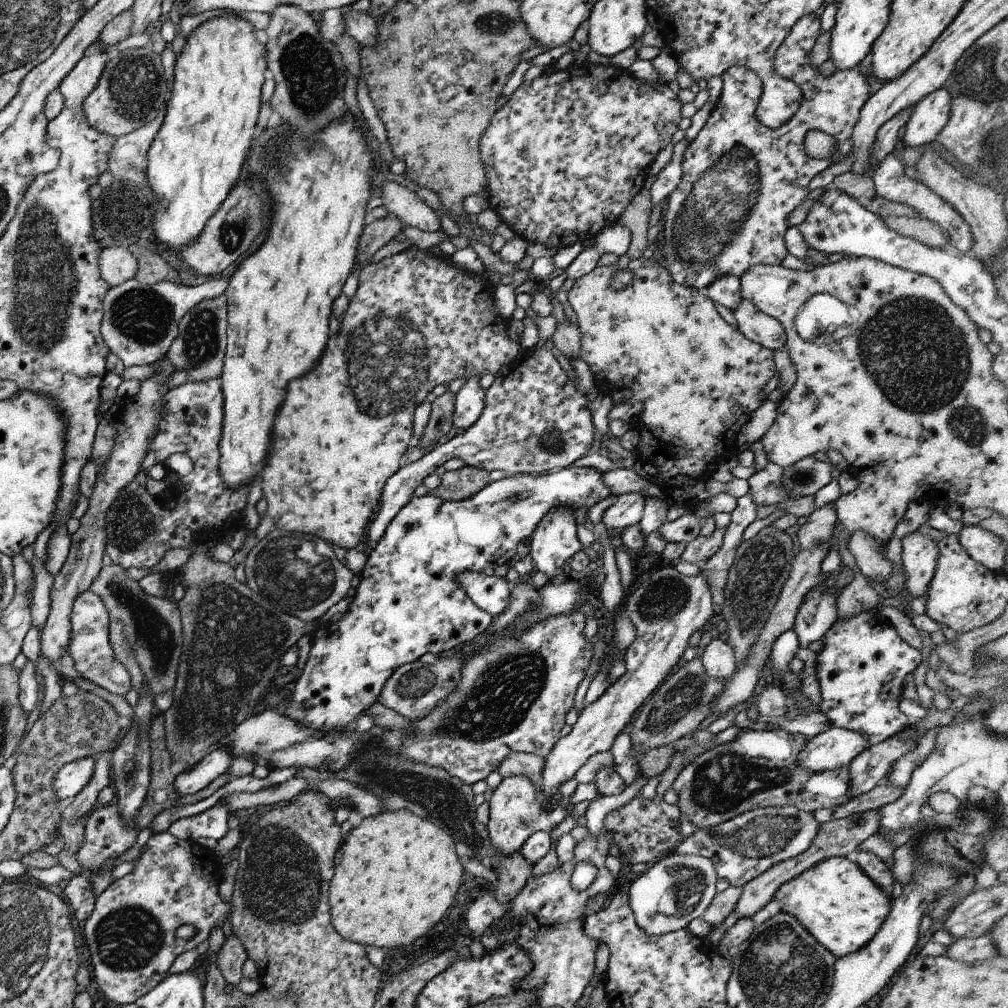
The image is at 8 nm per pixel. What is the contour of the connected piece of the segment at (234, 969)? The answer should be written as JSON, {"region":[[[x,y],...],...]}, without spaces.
{"region":[[[229,936],[216,952],[216,965],[225,984],[231,984],[233,991],[242,979],[241,965],[245,962],[246,952],[240,940]]]}

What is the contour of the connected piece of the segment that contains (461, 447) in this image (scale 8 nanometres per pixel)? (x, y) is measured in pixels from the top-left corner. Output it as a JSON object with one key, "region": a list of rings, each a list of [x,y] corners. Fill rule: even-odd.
{"region":[[[534,346],[530,349],[520,348],[519,352],[507,364],[502,364],[493,375],[492,384],[484,391],[484,407],[481,414],[469,428],[451,433],[418,460],[405,464],[401,462],[401,466],[385,481],[378,509],[366,528],[365,554],[368,554],[380,540],[389,521],[409,502],[413,490],[421,484],[421,480],[431,475],[437,466],[441,466],[449,458],[459,458],[467,466],[486,471],[499,469],[507,474],[530,475],[532,472],[545,472],[551,468],[569,466],[575,459],[585,456],[589,444],[600,438],[585,406],[588,398],[575,390],[565,371],[559,367],[557,360],[547,349]]]}

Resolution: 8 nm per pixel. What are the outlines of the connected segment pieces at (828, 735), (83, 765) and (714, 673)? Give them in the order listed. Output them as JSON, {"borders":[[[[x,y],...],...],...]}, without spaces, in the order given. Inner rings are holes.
{"borders":[[[[831,726],[812,736],[796,761],[813,772],[833,770],[849,764],[868,746],[868,740],[860,732]]],[[[91,757],[65,763],[52,778],[57,799],[74,797],[92,779],[94,764]]],[[[720,633],[704,647],[700,663],[704,673],[714,679],[731,678],[735,672],[733,650]]]]}

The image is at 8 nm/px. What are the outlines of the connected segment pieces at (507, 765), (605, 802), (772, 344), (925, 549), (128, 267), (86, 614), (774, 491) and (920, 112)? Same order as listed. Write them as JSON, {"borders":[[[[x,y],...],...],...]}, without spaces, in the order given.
{"borders":[[[[514,753],[504,758],[498,764],[498,774],[502,779],[505,777],[525,777],[535,791],[537,802],[544,800],[544,790],[542,787],[542,768],[544,759],[527,753]]],[[[639,775],[630,785],[625,785],[621,793],[616,795],[602,795],[588,802],[584,812],[585,828],[590,838],[597,839],[603,831],[602,819],[607,812],[620,807],[635,795],[649,778]]],[[[741,298],[732,310],[736,329],[750,341],[760,344],[773,352],[786,344],[786,336],[776,318],[763,314],[754,304]]],[[[913,532],[901,541],[900,560],[904,575],[904,589],[911,598],[926,594],[936,567],[937,547],[929,536]]],[[[107,247],[100,250],[98,267],[101,278],[112,287],[133,279],[138,266],[127,248]]],[[[87,590],[77,595],[70,612],[68,655],[74,662],[77,674],[82,678],[90,680],[107,692],[124,696],[131,692],[130,676],[113,654],[108,637],[109,621],[107,609],[96,594]]],[[[769,462],[762,470],[754,472],[745,480],[748,483],[746,494],[757,506],[769,504],[779,497],[783,497],[781,473],[781,467]]],[[[945,86],[918,100],[912,105],[900,133],[904,146],[932,144],[938,132],[946,125],[950,109],[950,92]]]]}

